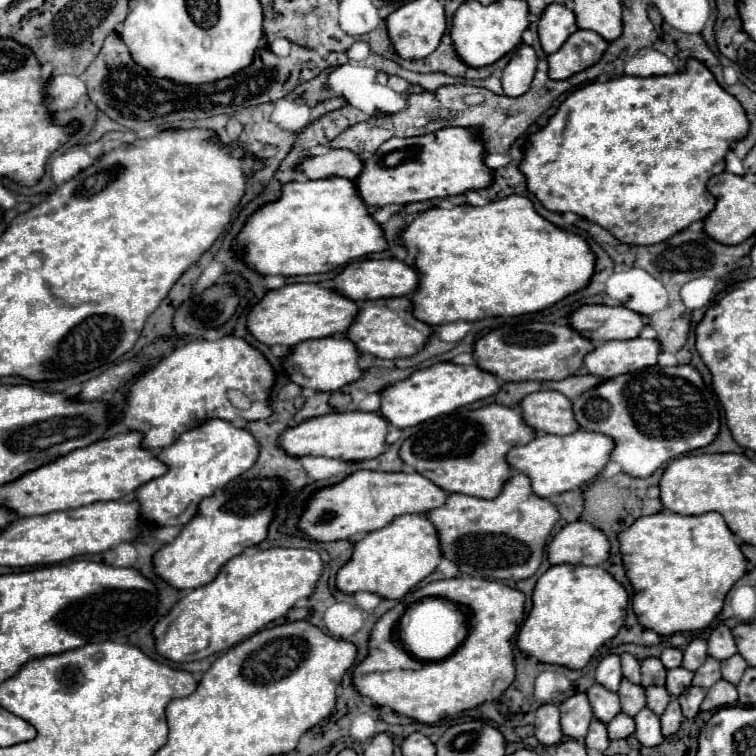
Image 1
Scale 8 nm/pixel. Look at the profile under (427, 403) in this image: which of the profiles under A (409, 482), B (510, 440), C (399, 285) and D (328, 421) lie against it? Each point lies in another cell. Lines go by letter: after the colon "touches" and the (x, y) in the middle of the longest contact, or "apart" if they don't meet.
A: apart
B: touches (442, 415)
C: apart
D: touches (384, 418)

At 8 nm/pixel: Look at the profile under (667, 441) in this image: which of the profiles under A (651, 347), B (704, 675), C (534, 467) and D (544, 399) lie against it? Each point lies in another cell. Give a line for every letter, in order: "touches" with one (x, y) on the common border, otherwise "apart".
A: touches (629, 372)
B: apart
C: touches (602, 434)
D: touches (574, 415)

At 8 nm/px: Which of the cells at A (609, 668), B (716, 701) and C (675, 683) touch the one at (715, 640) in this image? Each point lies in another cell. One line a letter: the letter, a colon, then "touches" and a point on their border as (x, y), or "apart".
A: apart
B: apart
C: apart

